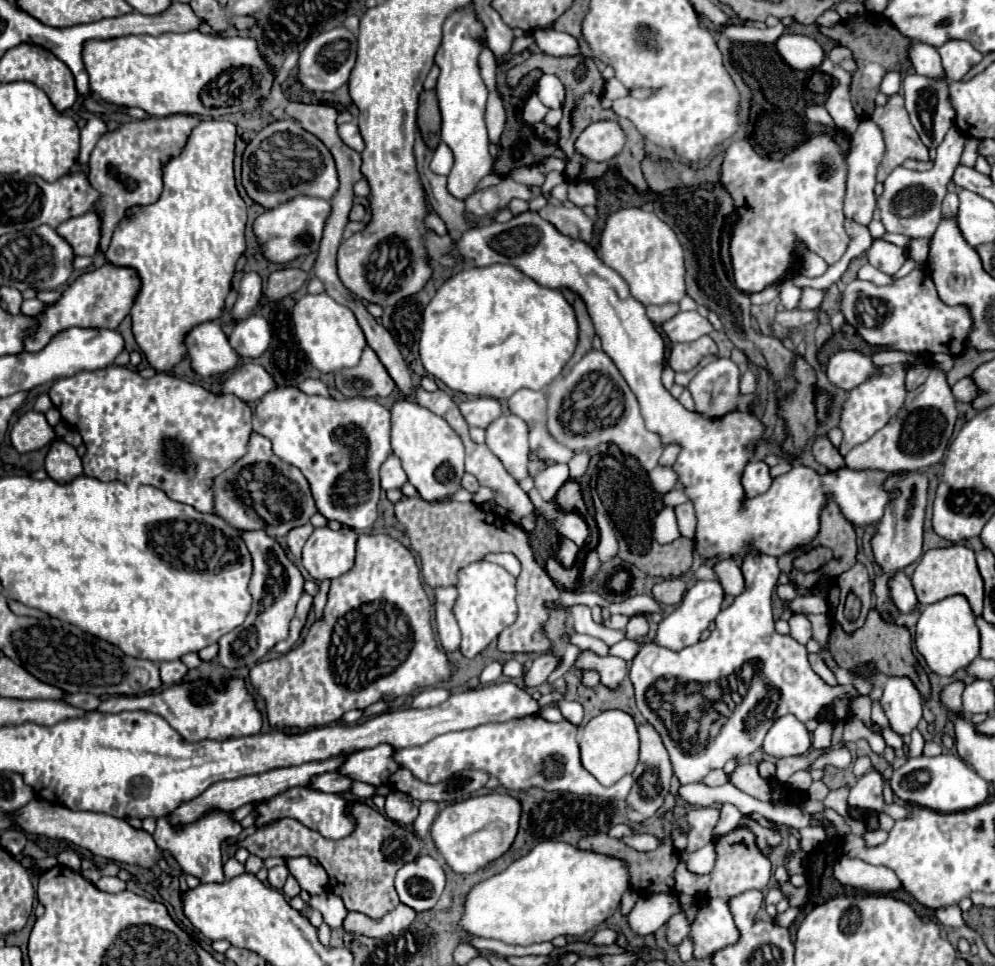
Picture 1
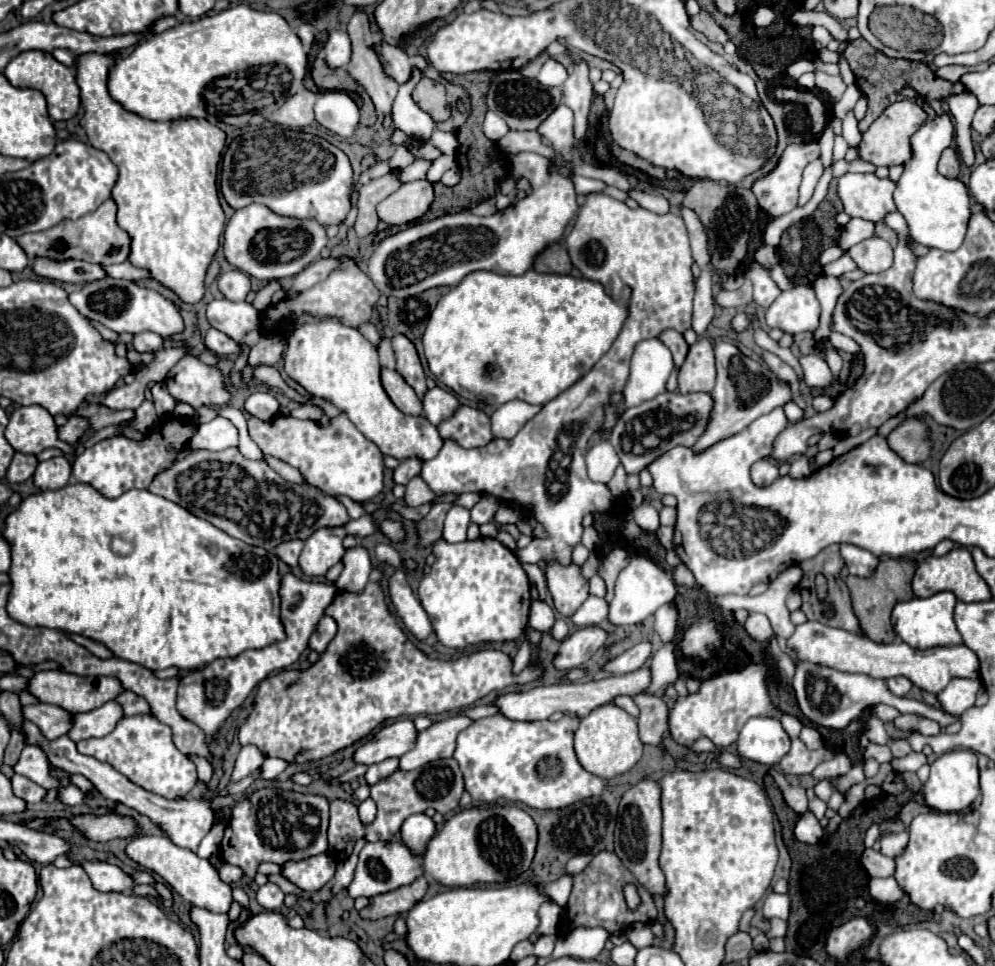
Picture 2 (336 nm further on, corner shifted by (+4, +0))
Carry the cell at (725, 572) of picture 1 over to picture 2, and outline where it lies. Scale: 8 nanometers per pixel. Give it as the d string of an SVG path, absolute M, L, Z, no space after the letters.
M749 612L743 628L749 632L751 638L759 640L759 642L767 642L771 636L773 636L773 630L771 630L771 624L767 620L765 614L755 614L755 612Z

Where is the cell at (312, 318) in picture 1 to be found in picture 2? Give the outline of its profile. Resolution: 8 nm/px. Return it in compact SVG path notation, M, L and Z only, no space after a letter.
M325 318L319 322L289 322L279 328L287 338L285 370L299 382L311 396L321 396L331 400L339 410L343 410L355 428L375 442L385 456L397 460L419 458L431 460L443 444L439 432L425 416L403 414L385 394L379 380L379 356L377 348L363 338L355 328L341 324L335 318Z

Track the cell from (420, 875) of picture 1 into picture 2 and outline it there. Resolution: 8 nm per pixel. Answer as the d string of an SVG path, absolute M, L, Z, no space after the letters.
M393 840L391 842L367 842L359 854L355 878L349 884L347 892L351 898L359 898L359 896L373 898L377 894L385 894L385 892L393 892L401 886L409 886L423 874L425 872L423 872L423 864L421 864L421 854L413 852L403 842L393 842Z

